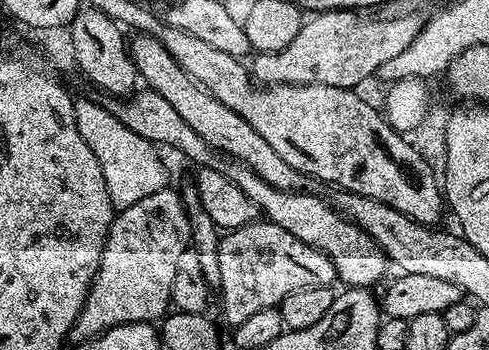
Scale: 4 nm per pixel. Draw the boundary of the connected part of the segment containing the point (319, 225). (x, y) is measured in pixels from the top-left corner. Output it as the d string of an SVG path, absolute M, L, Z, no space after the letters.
M148 86L134 91L128 98L113 98L108 102L108 115L118 120L122 129L130 133L133 131L141 140L150 140L153 144L166 144L167 147L182 152L187 159L194 160L194 165L219 170L228 180L235 182L235 186L239 186L239 190L247 194L247 198L263 213L268 223L278 224L283 230L287 230L287 234L295 234L299 242L307 242L307 246L315 246L315 250L327 254L327 258L331 258L337 270L337 280L343 282L342 285L372 289L373 284L386 279L385 251L364 230L341 215L328 199L320 200L319 197L312 196L312 191L309 190L284 192L263 182L263 178L259 178L255 170L207 146L207 142L203 142L203 138L199 138L199 134L195 134L195 130L191 130L191 126L187 126L183 118L179 118L179 113L173 109L171 102L167 102L163 94L153 91Z

